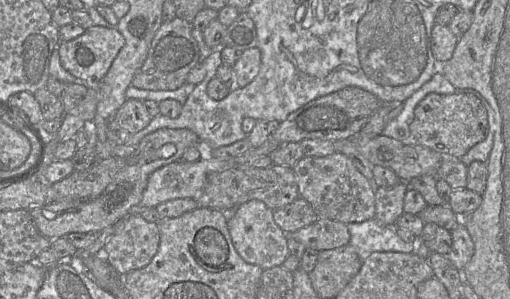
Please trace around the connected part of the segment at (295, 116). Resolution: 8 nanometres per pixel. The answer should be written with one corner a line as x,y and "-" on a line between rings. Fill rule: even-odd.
350,86
317,98
291,113
272,137
280,144
299,143
306,139
337,141
357,136
370,117
382,106
382,102
371,92

